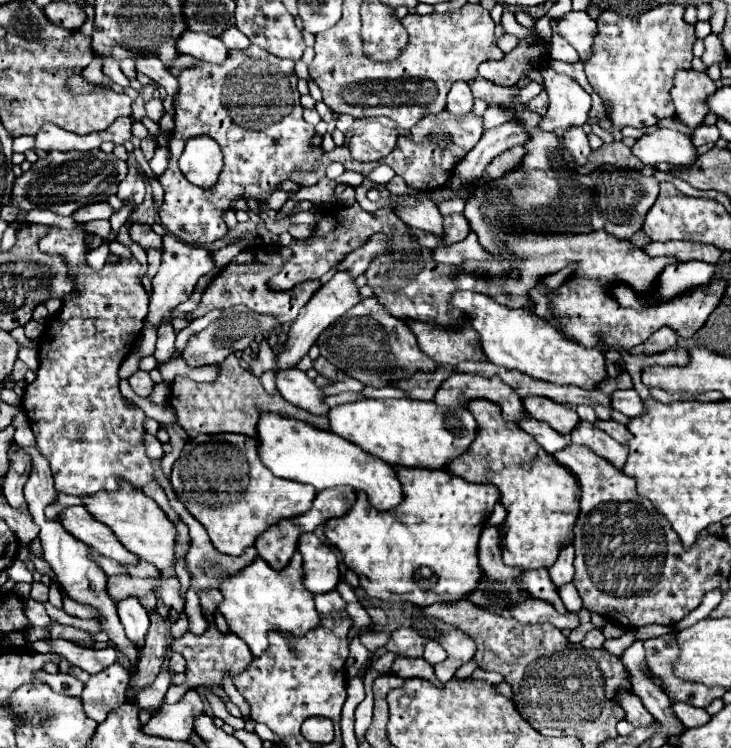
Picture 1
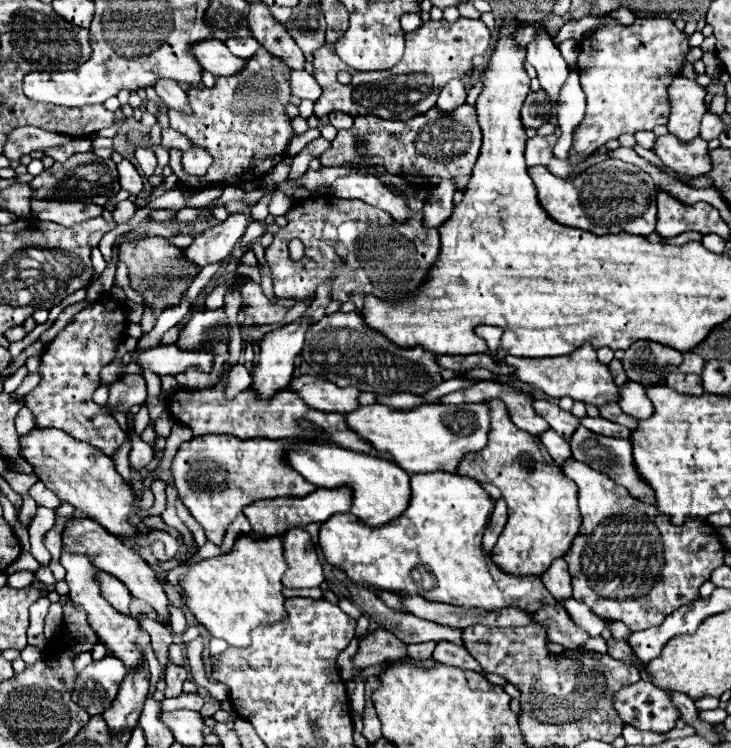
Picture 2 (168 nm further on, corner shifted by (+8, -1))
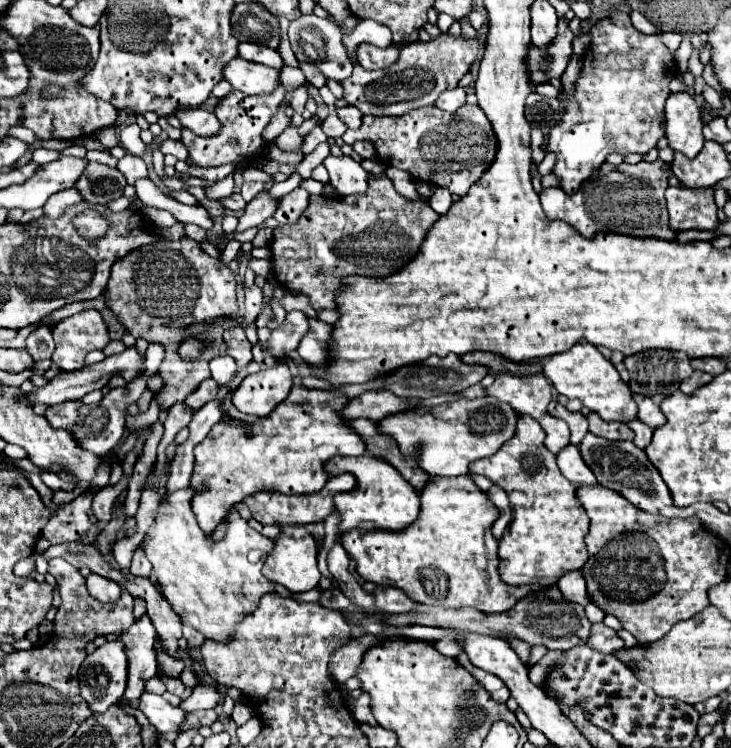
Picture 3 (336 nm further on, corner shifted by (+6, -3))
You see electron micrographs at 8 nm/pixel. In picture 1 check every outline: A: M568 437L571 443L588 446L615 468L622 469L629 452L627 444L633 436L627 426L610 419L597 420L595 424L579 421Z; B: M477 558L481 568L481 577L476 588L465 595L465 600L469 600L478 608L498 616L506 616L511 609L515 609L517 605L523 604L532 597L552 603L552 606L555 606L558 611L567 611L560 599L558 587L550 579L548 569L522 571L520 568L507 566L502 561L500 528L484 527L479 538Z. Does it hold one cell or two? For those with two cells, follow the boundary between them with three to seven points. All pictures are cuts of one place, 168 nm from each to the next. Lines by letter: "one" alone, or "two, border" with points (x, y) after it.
A: two, border (595, 424), (614, 439), (626, 445)
B: two, border (523, 571), (521, 586), (531, 596)

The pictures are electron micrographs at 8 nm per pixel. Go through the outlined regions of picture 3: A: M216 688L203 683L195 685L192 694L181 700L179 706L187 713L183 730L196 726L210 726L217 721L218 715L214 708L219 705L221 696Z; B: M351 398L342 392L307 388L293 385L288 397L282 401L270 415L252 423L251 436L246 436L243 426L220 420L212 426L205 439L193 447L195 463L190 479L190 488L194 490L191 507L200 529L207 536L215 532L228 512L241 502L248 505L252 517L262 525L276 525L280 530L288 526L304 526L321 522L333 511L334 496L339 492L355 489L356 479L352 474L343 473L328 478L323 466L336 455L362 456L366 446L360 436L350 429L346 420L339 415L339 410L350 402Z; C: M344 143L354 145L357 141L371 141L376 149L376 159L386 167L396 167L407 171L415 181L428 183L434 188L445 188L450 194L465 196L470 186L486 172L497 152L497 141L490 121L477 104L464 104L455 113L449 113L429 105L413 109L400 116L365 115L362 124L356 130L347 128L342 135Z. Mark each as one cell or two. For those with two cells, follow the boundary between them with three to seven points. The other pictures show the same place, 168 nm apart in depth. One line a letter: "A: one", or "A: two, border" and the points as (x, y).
A: two, border (214, 710), (198, 709), (187, 714)
B: two, border (327, 477), (323, 486), (311, 494), (283, 494), (262, 490), (248, 495), (243, 501)
C: one

